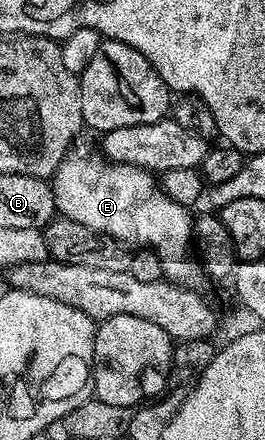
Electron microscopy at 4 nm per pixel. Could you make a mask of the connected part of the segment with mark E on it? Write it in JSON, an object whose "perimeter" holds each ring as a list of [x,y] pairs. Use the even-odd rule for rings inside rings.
{"perimeter":[[[83,142],[77,143],[51,176],[57,213],[63,219],[90,226],[90,230],[104,232],[122,245],[156,252],[160,256],[163,279],[183,288],[199,289],[206,273],[199,259],[188,257],[188,251],[191,253],[194,248],[193,213],[170,199],[153,173],[129,164],[111,163],[93,152]]]}

